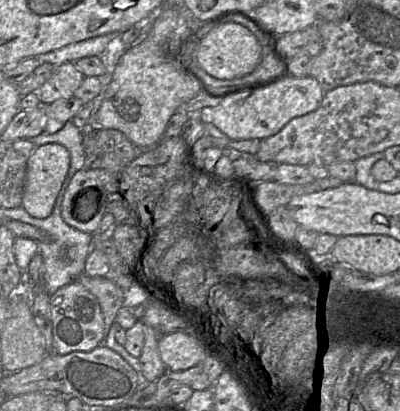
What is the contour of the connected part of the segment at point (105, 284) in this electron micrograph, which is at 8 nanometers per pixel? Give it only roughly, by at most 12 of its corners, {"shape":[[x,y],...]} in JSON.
{"shape":[[85,273],[74,281],[99,302],[104,339],[124,303],[124,291],[107,277]]}

